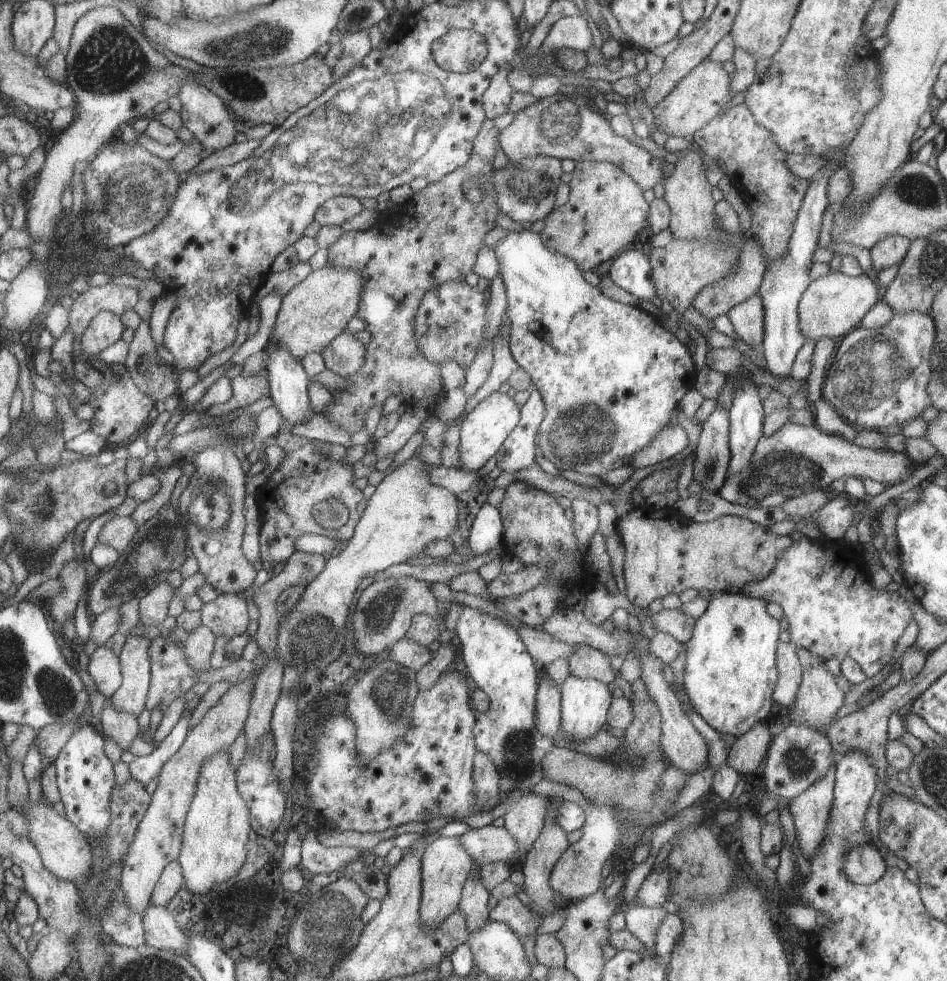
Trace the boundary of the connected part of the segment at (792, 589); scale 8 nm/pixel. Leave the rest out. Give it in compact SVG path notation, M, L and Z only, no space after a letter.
M807 538L794 541L782 558L778 560L773 573L754 584L746 584L742 591L746 596L764 598L780 604L786 622L790 625L790 643L798 648L805 648L821 662L831 659L838 661L852 658L868 677L884 672L886 664L892 660L892 652L898 638L904 634L906 626L913 620L913 610L908 602L897 592L876 588L870 580L864 550L858 545L832 543L823 538L812 541Z

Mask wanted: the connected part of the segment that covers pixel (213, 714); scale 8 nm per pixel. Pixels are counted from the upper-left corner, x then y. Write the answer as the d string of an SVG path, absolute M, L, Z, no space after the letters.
M252 682L232 684L216 706L202 716L200 724L189 730L185 742L174 757L162 766L158 787L154 790L153 803L149 805L145 819L137 829L136 839L123 861L119 879L120 887L126 896L126 904L134 914L138 912L144 918L150 908L150 894L160 882L162 872L181 857L185 821L188 819L190 804L197 793L202 764L205 763L206 756L233 747L238 736L244 732L246 720L249 719L249 709L252 707L253 690Z

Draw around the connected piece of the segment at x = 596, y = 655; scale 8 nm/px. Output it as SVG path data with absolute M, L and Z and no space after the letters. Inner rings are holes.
M586 644L576 645L576 652L570 656L570 675L582 679L601 681L610 684L615 680L611 658Z

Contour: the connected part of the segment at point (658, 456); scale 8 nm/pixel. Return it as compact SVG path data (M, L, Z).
M681 425L670 426L654 440L648 448L642 448L630 464L635 470L648 468L658 462L670 459L681 453L689 444L688 436Z

